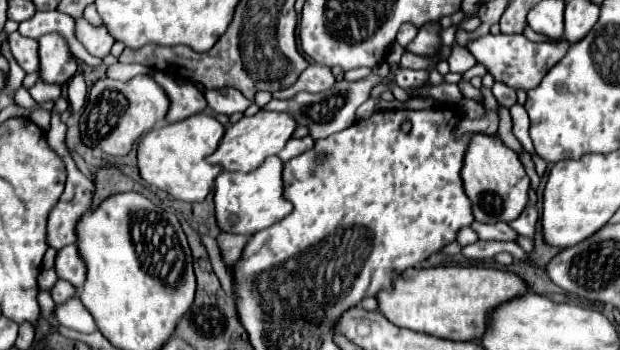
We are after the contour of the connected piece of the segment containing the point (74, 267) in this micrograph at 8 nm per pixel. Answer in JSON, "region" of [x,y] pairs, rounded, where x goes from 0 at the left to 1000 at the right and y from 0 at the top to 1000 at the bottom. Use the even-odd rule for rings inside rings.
{"region":[[[108,700],[98,717],[92,717],[89,774],[92,774],[95,797],[111,803],[121,826],[134,820],[134,809],[137,809],[137,757],[134,757],[121,700]]]}

